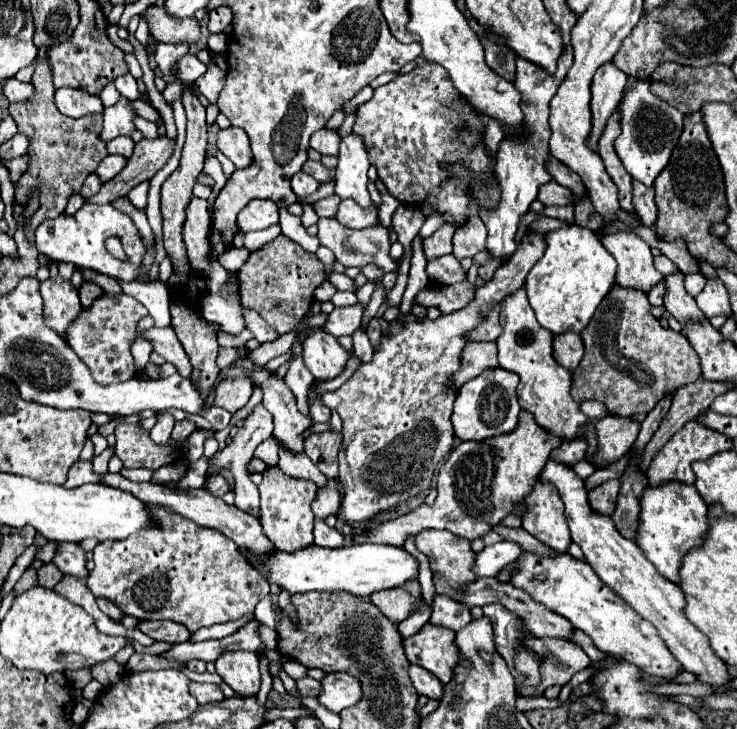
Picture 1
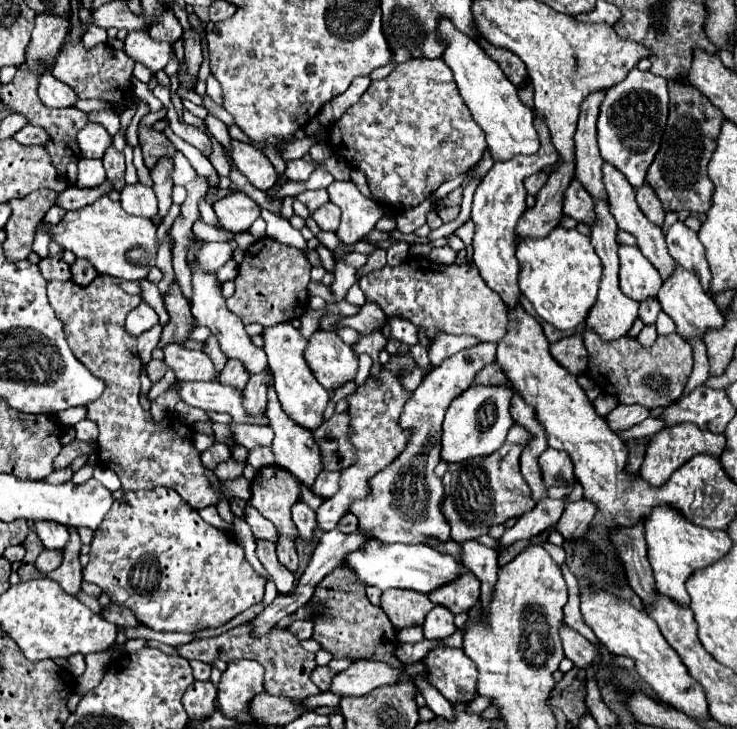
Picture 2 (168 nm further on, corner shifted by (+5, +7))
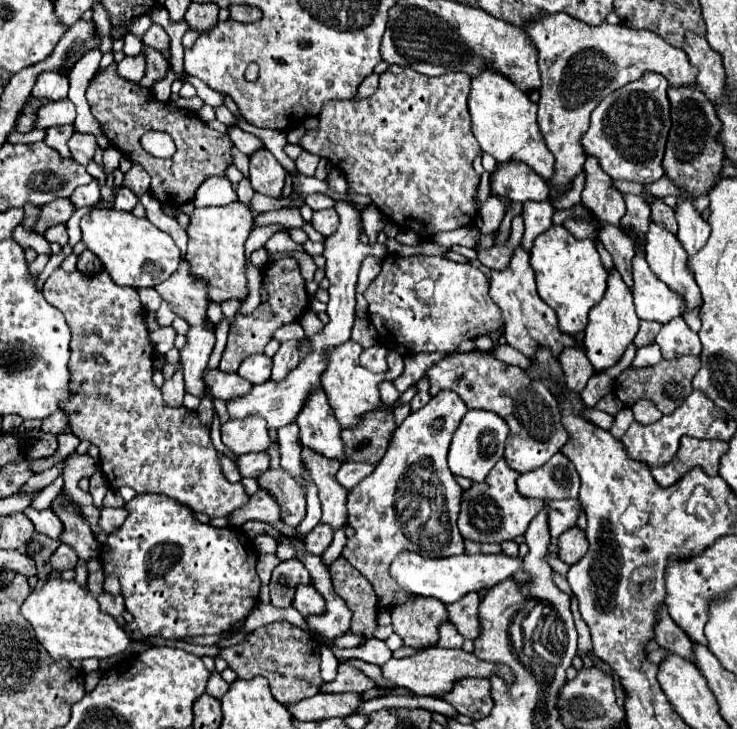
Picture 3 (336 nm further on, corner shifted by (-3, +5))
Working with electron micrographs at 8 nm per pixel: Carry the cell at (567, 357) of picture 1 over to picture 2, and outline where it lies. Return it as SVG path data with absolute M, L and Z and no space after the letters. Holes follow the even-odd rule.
M579 333L551 343L551 355L573 375L581 375L587 371L587 349L583 345L583 335Z

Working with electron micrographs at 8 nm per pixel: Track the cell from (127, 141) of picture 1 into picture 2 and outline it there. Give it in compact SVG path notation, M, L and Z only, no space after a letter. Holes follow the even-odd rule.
M109 147L105 151L105 155L103 155L103 167L107 171L107 179L113 183L113 189L121 191L125 187L125 181L123 181L125 157L123 157L123 153L119 153L113 147Z

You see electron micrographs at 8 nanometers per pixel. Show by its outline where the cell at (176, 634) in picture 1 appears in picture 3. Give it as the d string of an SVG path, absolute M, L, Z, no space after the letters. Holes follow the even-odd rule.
M101 593L97 597L97 601L101 605L101 611L107 613L107 615L111 615L111 617L115 617L115 619L119 619L125 613L125 603L123 603L123 597L121 595L113 597L109 593Z

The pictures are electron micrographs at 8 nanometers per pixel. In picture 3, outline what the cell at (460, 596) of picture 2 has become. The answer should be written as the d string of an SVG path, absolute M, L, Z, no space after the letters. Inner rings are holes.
M471 593L459 599L457 603L445 605L449 611L449 621L457 627L457 631L467 637L475 639L479 635L479 619L477 619L477 607L479 607L479 595Z

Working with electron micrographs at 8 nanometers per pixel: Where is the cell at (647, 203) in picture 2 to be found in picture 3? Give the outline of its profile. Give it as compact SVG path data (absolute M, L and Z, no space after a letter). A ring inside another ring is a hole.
M659 197L651 201L651 219L653 219L657 225L665 227L667 231L677 233L675 211L673 211L669 205L665 205L665 203L663 203L663 199L659 199Z

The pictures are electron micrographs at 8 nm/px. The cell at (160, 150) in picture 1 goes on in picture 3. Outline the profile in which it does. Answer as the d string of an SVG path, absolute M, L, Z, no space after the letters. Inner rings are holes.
M55 199L55 201L41 207L41 215L39 215L39 221L35 225L35 231L43 235L45 229L49 229L57 223L69 221L69 217L73 213L75 213L75 205L71 203L71 199Z

